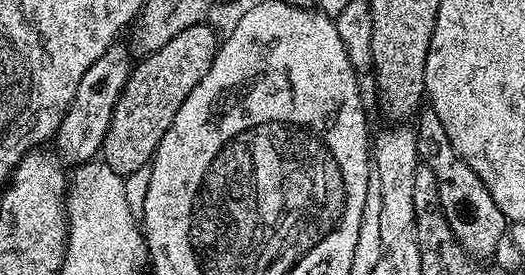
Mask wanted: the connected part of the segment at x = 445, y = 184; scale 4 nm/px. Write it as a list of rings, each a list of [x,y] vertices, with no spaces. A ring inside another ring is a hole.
[[[430,107],[420,108],[413,128],[417,139],[417,151],[422,164],[433,171],[433,179],[437,179],[437,195],[441,199],[441,211],[453,231],[453,235],[461,243],[463,250],[470,257],[487,259],[499,249],[508,236],[509,222],[507,216],[493,203],[493,195],[489,195],[489,187],[485,187],[483,180],[453,151],[453,143],[449,143],[449,134],[437,119],[437,111]]]

